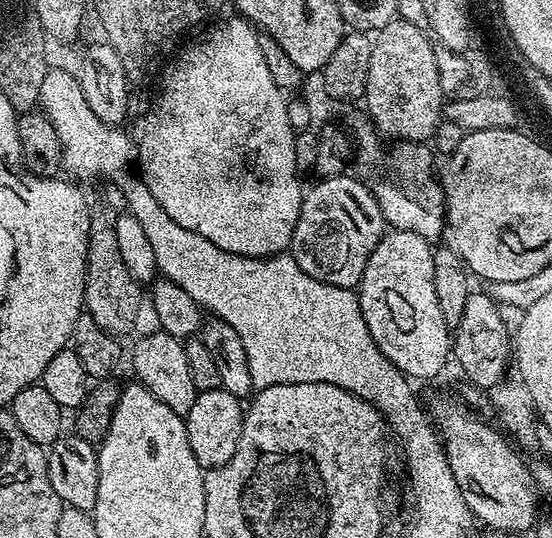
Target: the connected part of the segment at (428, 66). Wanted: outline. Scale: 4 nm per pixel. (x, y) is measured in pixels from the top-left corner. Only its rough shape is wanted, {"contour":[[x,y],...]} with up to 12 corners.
{"contour":[[416,22],[373,36],[371,124],[425,142],[443,116],[436,54]]}

